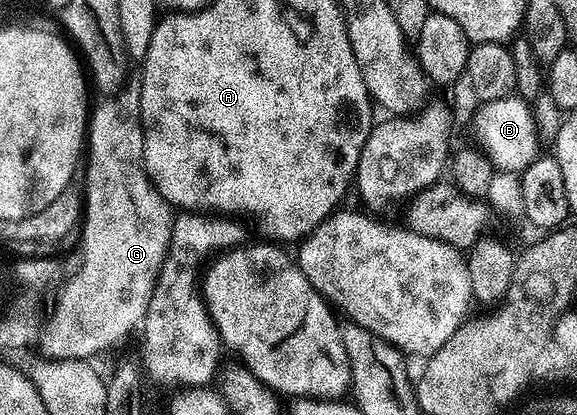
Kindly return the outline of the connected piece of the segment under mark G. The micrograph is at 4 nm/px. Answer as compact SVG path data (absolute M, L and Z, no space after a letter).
M128 83L126 86L119 89L118 92L108 95L106 98L100 99L103 100L100 102L99 105L94 105L93 111L90 113L89 116L89 127L87 129L87 139L85 141L85 168L87 164L87 180L85 179L85 211L83 213L83 218L81 221L81 236L83 232L83 265L80 266L79 269L74 269L74 272L71 275L68 275L65 283L58 289L59 292L59 301L55 304L55 313L52 314L48 320L45 320L45 323L42 325L41 331L39 333L39 337L37 339L37 349L39 348L39 356L49 359L49 360L86 360L90 361L92 358L91 356L95 356L98 352L103 352L106 348L111 348L114 344L119 344L122 342L123 339L126 338L127 335L130 334L131 331L138 329L143 322L143 316L147 313L147 307L149 306L149 298L153 294L153 290L155 289L155 283L159 278L159 271L163 268L163 263L167 258L167 251L171 246L171 226L173 223L173 208L172 205L168 204L166 200L163 199L163 195L158 192L155 188L155 183L151 181L151 177L147 175L147 166L144 163L143 159L143 151L145 150L145 138L143 137L143 114L141 112L141 88L138 83L131 84Z

